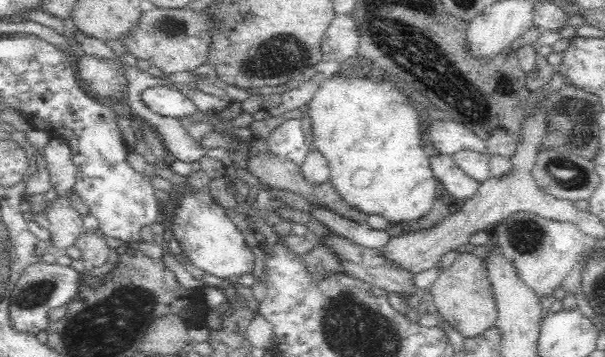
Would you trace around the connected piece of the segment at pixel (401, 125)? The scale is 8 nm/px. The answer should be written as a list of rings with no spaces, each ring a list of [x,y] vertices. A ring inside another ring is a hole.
[[[333,74],[325,81],[318,83],[318,89],[314,94],[314,97],[307,103],[309,106],[309,117],[311,118],[311,127],[313,129],[313,141],[314,147],[318,152],[324,154],[325,160],[328,161],[330,169],[330,181],[335,186],[337,193],[354,208],[359,211],[363,211],[367,215],[378,214],[388,219],[388,221],[394,223],[406,223],[406,221],[416,221],[428,213],[434,205],[434,201],[438,197],[436,187],[439,185],[439,181],[434,176],[431,164],[430,155],[424,150],[424,139],[422,133],[424,133],[424,127],[422,127],[422,115],[419,115],[423,109],[420,109],[418,103],[412,103],[411,98],[407,96],[407,93],[402,91],[400,85],[395,81],[392,81],[390,77],[380,78],[366,75],[344,75]]]

